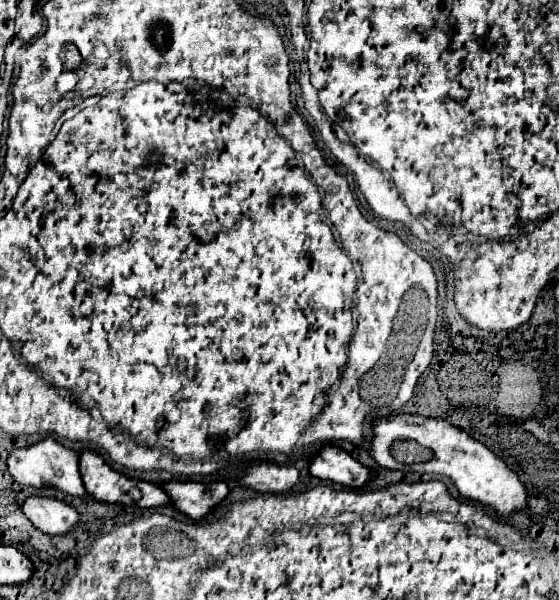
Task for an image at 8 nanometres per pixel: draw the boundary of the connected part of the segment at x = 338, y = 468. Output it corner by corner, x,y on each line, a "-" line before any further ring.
323,445
309,463
309,473
319,479
341,483
347,487
361,487
371,479
371,471
355,461
347,451

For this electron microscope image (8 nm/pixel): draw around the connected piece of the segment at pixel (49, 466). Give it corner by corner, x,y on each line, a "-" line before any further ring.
53,437
41,439
35,445
23,447
23,449
15,449
11,451
11,455
7,457
7,467
9,473
13,475
13,479
21,485
31,485
31,487
55,487
63,493
69,493
73,497
85,497
85,487
81,483
81,475
79,475
79,465
77,465
77,453
61,443
57,443

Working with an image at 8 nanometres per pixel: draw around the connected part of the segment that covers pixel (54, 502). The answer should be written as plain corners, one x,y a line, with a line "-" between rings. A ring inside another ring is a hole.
39,495
27,497
21,505
21,511
39,531
47,535
63,535
79,519
73,507
55,497
39,497

